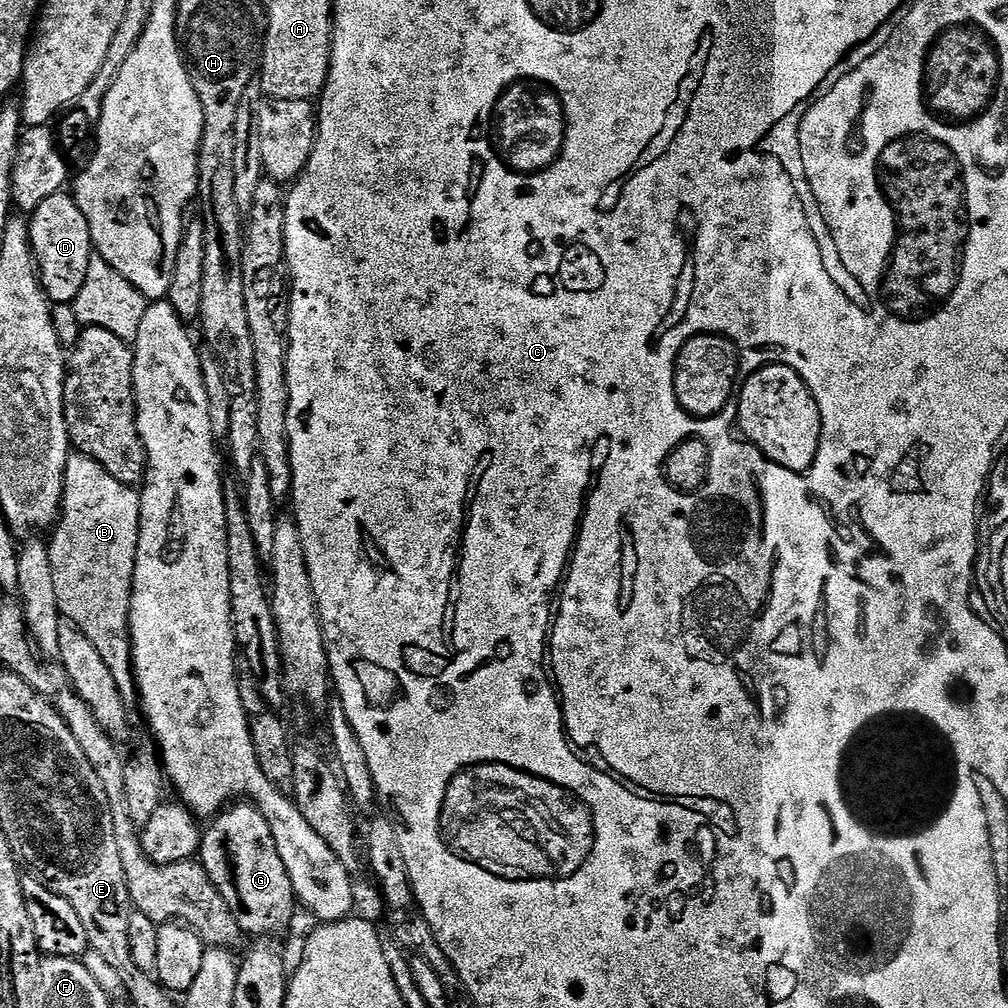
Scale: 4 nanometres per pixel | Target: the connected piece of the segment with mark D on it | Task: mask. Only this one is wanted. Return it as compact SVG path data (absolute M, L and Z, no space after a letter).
M61 190L45 198L36 211L31 213L28 225L28 243L36 258L40 282L53 305L71 305L75 301L82 290L82 282L86 282L86 270L94 255L92 235L86 218L75 199L66 193L67 191Z

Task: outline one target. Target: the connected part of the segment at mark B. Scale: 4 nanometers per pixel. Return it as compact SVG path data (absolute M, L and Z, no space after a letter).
M69 455L68 465L64 471L62 515L55 529L56 537L50 540L50 551L54 561L52 573L61 613L71 623L77 624L86 634L86 638L90 638L90 642L94 642L110 674L114 674L114 682L125 702L135 701L138 696L132 662L130 613L132 580L135 578L136 551L140 538L140 497L141 493L135 487L118 482L98 461L91 460L89 456Z

